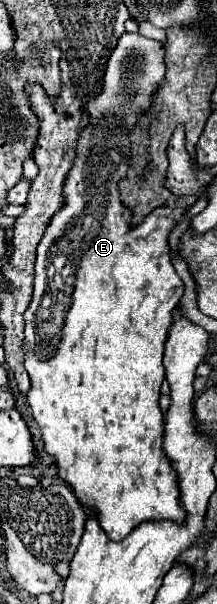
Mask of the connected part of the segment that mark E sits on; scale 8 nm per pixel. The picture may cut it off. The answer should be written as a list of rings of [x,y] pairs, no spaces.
[[[123,34],[119,38],[117,48],[113,50],[109,64],[107,64],[107,72],[105,72],[105,84],[103,84],[103,92],[87,102],[87,112],[89,112],[89,126],[83,128],[81,136],[79,136],[79,146],[77,146],[77,158],[75,164],[69,172],[69,178],[65,182],[65,206],[51,218],[43,240],[39,242],[37,248],[37,262],[35,262],[35,292],[33,292],[33,300],[29,304],[29,308],[25,310],[23,318],[25,318],[25,338],[23,338],[23,352],[25,352],[25,370],[29,374],[31,380],[31,390],[27,394],[27,402],[31,406],[33,418],[39,424],[41,430],[41,440],[43,440],[43,450],[53,458],[55,466],[57,466],[57,474],[59,478],[69,484],[73,488],[73,492],[77,494],[77,500],[81,502],[81,506],[95,514],[99,520],[99,526],[105,530],[105,534],[109,536],[109,540],[123,540],[135,526],[139,526],[141,522],[147,520],[171,520],[181,524],[185,520],[185,510],[179,502],[179,484],[177,484],[177,474],[163,450],[163,432],[165,432],[165,418],[163,412],[159,408],[159,390],[161,390],[161,382],[165,378],[163,374],[163,346],[167,340],[167,332],[171,328],[173,322],[173,310],[179,304],[181,296],[183,296],[183,282],[177,276],[173,264],[171,264],[171,256],[169,256],[169,244],[167,244],[167,236],[171,232],[171,228],[185,216],[185,210],[179,208],[173,210],[169,206],[161,206],[157,210],[153,210],[153,214],[149,214],[139,226],[131,228],[131,214],[129,210],[121,204],[119,200],[119,190],[117,184],[119,180],[127,174],[129,170],[129,134],[137,122],[137,118],[141,118],[143,110],[147,110],[149,100],[153,90],[157,88],[157,82],[161,82],[165,78],[165,62],[163,62],[163,44],[157,40],[149,40],[143,38],[141,34]]]

